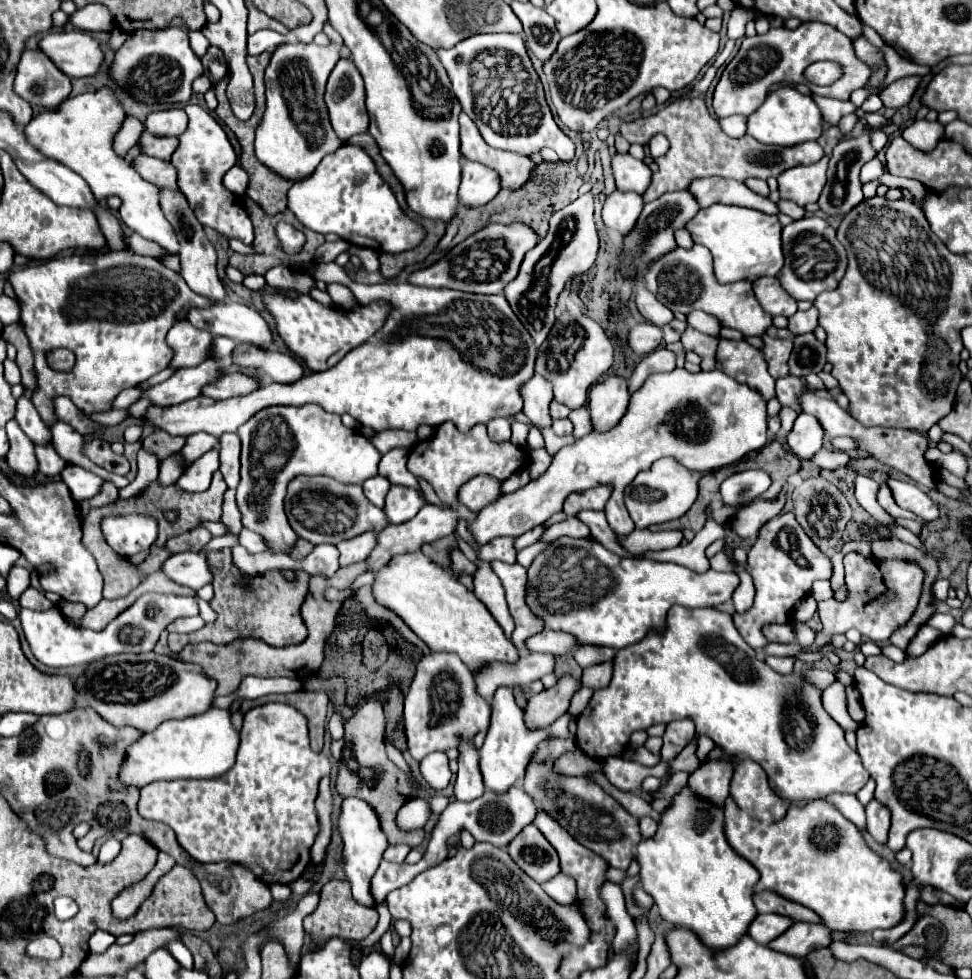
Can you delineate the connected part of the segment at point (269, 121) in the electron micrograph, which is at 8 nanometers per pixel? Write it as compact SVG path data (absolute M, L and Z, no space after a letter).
M332 27L328 37L330 43L326 47L300 41L278 45L272 51L264 75L266 113L260 127L256 129L256 157L266 167L292 181L306 179L328 153L342 145L330 125L324 103L324 87L332 67L340 59L342 39L336 39L336 31Z

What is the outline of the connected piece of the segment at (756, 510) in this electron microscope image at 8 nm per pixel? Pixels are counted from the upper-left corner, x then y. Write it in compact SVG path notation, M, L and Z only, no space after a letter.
M785 487L779 498L767 501L757 500L754 503L740 509L740 513L734 515L732 519L732 529L740 535L740 537L748 537L748 539L756 539L760 527L774 519L778 515L786 502L787 488Z

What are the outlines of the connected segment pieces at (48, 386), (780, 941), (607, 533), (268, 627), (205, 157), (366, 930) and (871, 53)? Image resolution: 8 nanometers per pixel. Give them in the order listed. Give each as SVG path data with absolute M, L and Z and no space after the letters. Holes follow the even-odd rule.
M108 251L108 253L84 253L84 255L68 255L54 257L44 263L34 263L22 269L14 269L8 277L16 291L16 299L20 303L20 323L30 339L34 349L34 373L36 373L36 391L32 391L32 403L36 405L42 417L44 403L44 423L52 427L58 417L52 411L52 399L60 395L68 395L76 407L80 407L86 415L94 415L100 411L110 411L114 399L122 389L136 387L152 375L160 373L172 361L172 349L166 343L166 331L174 321L182 319L190 307L210 305L210 299L196 295L182 279L180 273L170 271L160 261L152 257L142 257L130 251ZM64 347L74 351L76 365L72 371L54 371L46 363L46 351Z
M794 923L792 929L768 943L774 951L806 957L818 947L828 947L832 943L832 931L824 923Z
M580 511L576 515L582 523L586 523L590 527L590 533L594 539L598 539L606 549L618 553L618 555L628 555L616 541L616 533L612 533L612 529L608 527L606 515L604 511Z
M210 551L208 561L214 573L214 599L210 601L212 609L218 613L218 619L214 623L204 625L196 633L188 635L176 635L172 633L168 637L170 651L180 653L184 645L188 643L202 643L210 641L216 645L226 645L238 637L258 637L266 641L272 647L284 647L292 643L302 643L308 635L304 619L300 615L300 607L308 593L308 581L310 575L306 571L294 571L296 579L288 581L282 571L268 571L262 575L244 575L234 563L232 563L232 551Z
M186 105L188 113L188 129L180 135L180 145L176 153L172 155L172 165L178 171L178 189L186 195L190 207L194 209L198 221L204 227L212 227L226 239L240 239L242 243L250 245L254 241L252 221L240 201L240 197L232 195L222 185L224 173L236 165L236 153L234 147L222 129L222 125L208 113L208 109L200 105ZM206 173L206 177L204 177Z
M328 881L320 891L318 909L304 919L304 931L312 933L316 941L328 937L340 937L344 941L362 941L374 931L376 923L378 923L376 907L364 907L362 903L356 903L352 899L348 881Z
M866 35L854 37L854 39L852 39L852 47L854 47L856 57L858 57L862 63L866 63L866 65L870 67L870 71L872 71L872 75L870 75L868 83L864 85L864 89L878 89L878 87L882 87L882 81L884 81L886 71L888 71L884 53L882 53L876 45L872 45L872 43L866 39Z

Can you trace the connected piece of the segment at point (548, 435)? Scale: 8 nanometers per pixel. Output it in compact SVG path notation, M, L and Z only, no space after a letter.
M538 427L538 429L542 431L542 437L544 437L544 441L546 441L546 449L548 449L548 453L550 453L550 455L558 453L562 447L572 445L572 443L576 441L572 435L564 435L564 437L554 435L554 431L552 431L550 427Z

